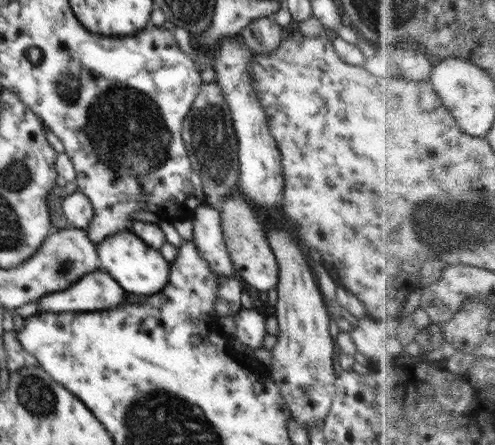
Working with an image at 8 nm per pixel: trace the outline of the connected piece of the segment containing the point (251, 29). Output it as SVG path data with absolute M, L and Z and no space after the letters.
M267 17L251 21L240 33L244 45L252 52L265 54L276 49L282 41L282 26Z

